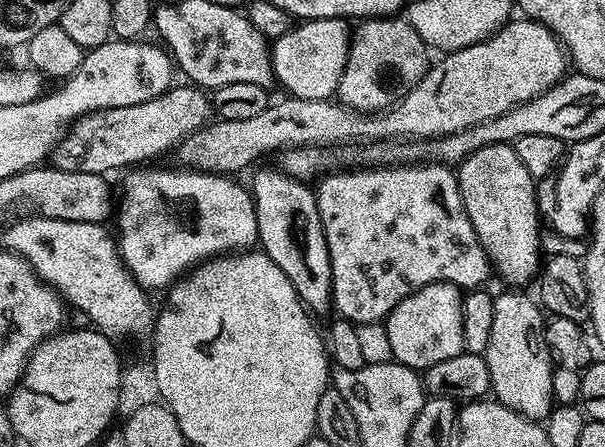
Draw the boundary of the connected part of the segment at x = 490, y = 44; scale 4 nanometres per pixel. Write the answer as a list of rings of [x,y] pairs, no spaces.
[[[511,19],[506,25],[500,27],[491,37],[478,42],[473,46],[467,46],[461,50],[453,50],[446,55],[440,56],[440,61],[430,66],[427,73],[417,83],[417,87],[413,87],[406,93],[396,105],[391,106],[389,109],[383,110],[381,113],[362,113],[356,109],[350,109],[348,105],[340,105],[338,100],[332,99],[330,101],[322,101],[321,99],[301,99],[300,97],[293,97],[290,95],[284,96],[284,101],[268,104],[265,111],[260,111],[258,115],[253,115],[249,119],[233,119],[232,121],[224,121],[222,119],[212,120],[210,123],[198,129],[193,135],[189,135],[184,141],[177,146],[177,154],[179,153],[178,164],[180,166],[194,169],[200,172],[215,172],[224,175],[239,175],[246,165],[254,166],[262,153],[267,152],[269,149],[276,149],[281,151],[286,147],[292,145],[317,145],[320,147],[336,147],[342,141],[363,141],[362,143],[370,143],[372,141],[394,141],[396,139],[430,139],[432,137],[444,137],[445,135],[453,135],[457,131],[465,131],[469,127],[473,127],[477,123],[485,123],[489,119],[497,119],[499,115],[505,115],[505,111],[509,111],[513,107],[517,107],[521,103],[525,103],[529,99],[533,99],[537,95],[541,95],[545,91],[549,91],[549,87],[553,87],[557,82],[563,80],[565,74],[569,69],[569,58],[563,48],[559,38],[554,37],[549,30],[546,29],[541,23],[536,21],[528,21],[526,19]]]

